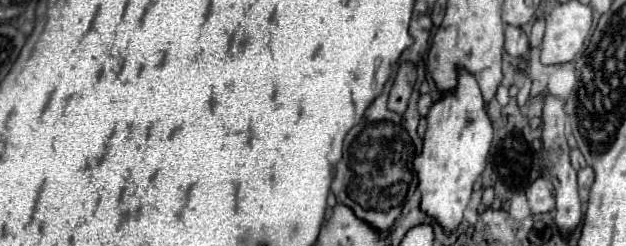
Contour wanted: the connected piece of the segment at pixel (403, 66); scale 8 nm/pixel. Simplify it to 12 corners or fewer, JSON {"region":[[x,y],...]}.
{"region":[[410,61],[400,63],[388,109],[404,113],[416,67]]}

